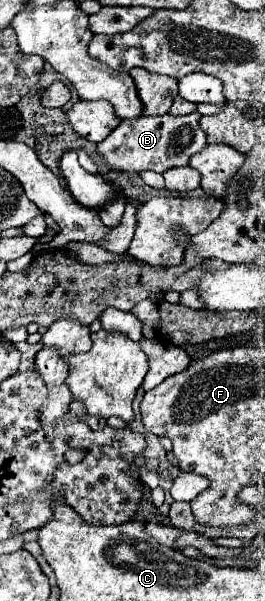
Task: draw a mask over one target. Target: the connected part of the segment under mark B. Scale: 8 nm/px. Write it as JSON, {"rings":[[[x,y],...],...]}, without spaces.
{"rings":[[[192,112],[186,116],[154,116],[154,118],[138,118],[132,122],[120,122],[100,144],[98,152],[104,154],[104,160],[110,168],[124,172],[142,172],[154,170],[164,172],[174,166],[186,166],[190,156],[200,152],[206,146],[206,138],[200,138],[200,112]]]}

